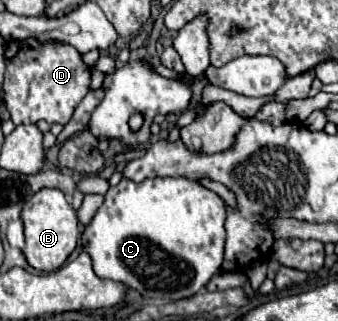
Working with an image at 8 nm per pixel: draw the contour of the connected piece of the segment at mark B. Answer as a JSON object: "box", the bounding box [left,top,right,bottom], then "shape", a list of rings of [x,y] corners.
{"box":[21,188,79,272],"shape":[[[43,188],[35,194],[21,212],[21,220],[25,224],[25,248],[23,254],[27,262],[41,272],[53,272],[63,266],[69,254],[77,246],[79,238],[79,220],[73,206],[65,200],[65,194],[57,188]]]}

